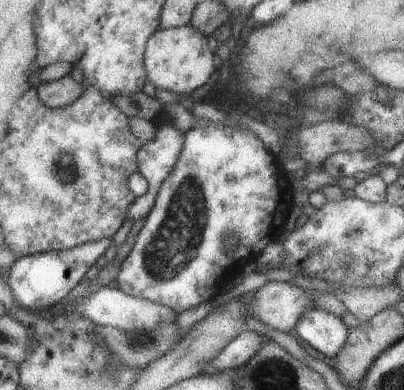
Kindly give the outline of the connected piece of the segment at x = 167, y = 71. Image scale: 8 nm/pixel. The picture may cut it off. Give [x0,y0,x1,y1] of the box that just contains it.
[143,26,214,95]

